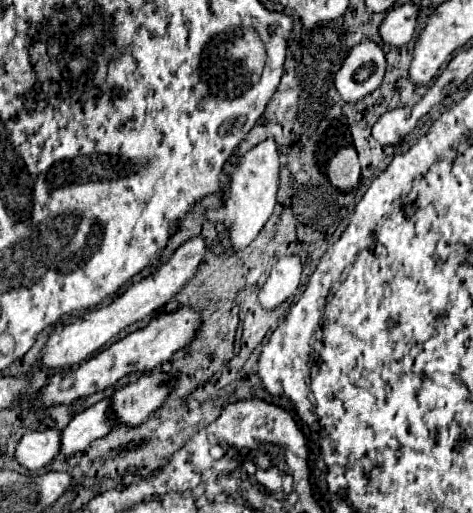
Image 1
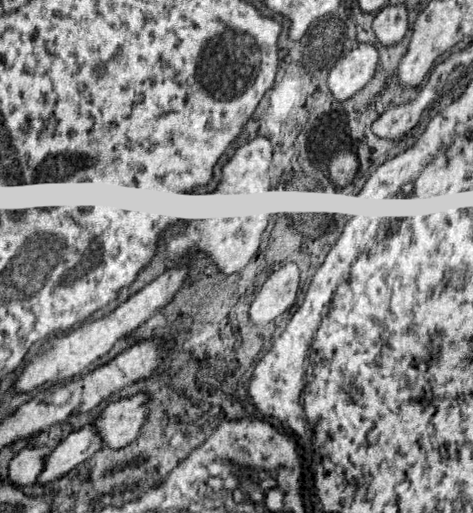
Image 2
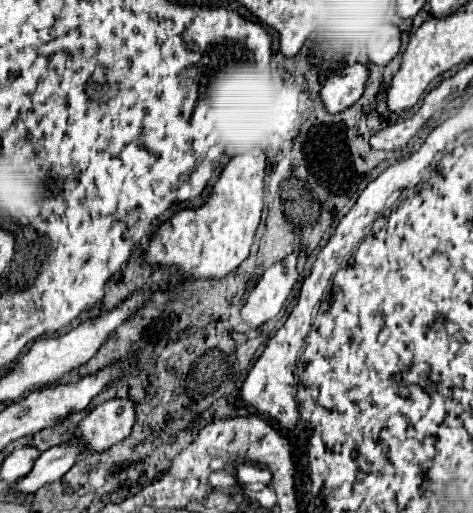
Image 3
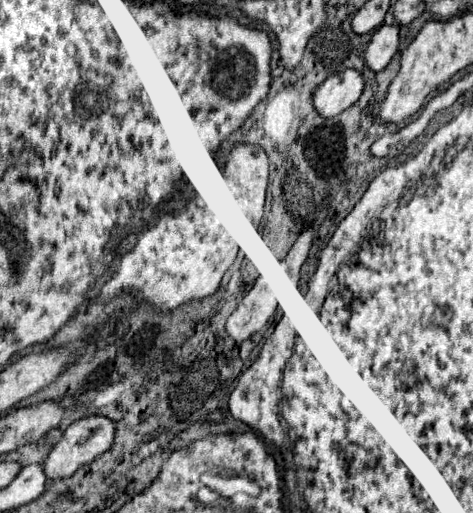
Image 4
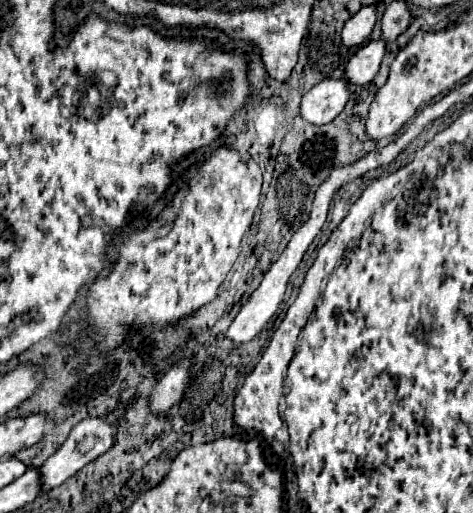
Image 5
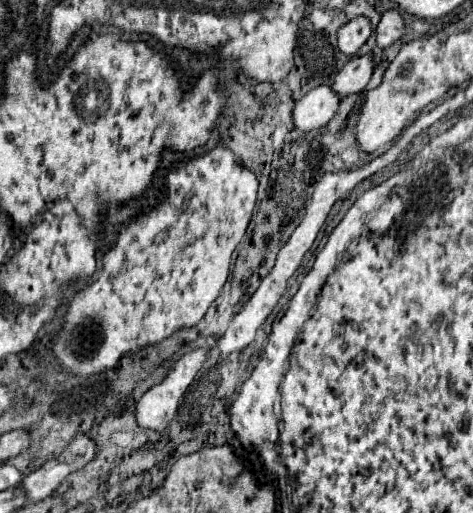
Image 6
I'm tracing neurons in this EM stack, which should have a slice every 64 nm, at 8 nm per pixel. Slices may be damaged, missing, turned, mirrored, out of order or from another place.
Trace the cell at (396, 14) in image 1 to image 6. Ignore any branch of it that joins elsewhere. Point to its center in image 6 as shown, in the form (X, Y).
(353, 79)

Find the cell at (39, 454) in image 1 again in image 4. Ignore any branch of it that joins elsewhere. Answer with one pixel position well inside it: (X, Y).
(0, 476)

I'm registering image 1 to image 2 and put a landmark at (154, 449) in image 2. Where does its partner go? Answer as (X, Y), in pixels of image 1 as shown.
(154, 440)

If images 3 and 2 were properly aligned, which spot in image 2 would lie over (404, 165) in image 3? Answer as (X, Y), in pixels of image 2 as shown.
(404, 159)

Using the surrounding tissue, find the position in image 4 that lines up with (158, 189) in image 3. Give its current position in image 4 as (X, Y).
(147, 196)

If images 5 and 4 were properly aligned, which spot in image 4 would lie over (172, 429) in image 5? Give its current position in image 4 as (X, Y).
(160, 437)

